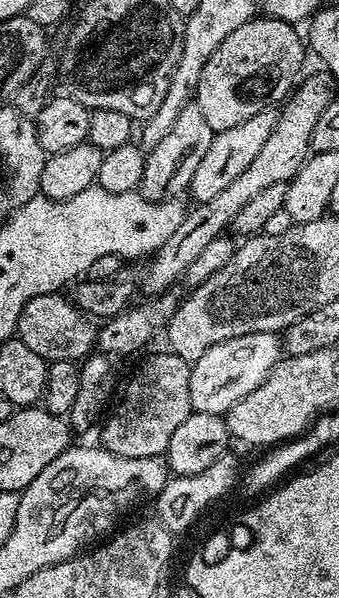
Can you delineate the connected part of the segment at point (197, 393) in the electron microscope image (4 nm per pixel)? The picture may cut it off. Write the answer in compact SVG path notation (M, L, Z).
M253 333L216 343L190 366L188 391L192 395L191 410L208 415L224 415L244 395L252 395L284 356L284 345L278 333Z

